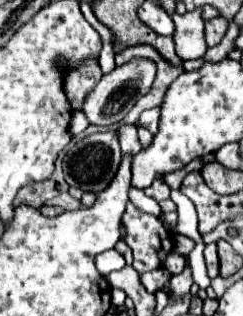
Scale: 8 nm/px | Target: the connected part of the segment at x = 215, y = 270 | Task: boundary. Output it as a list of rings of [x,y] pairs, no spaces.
[[[209,243],[205,247],[205,261],[207,261],[207,273],[209,277],[217,277],[219,275],[219,255],[217,255],[217,245]]]

